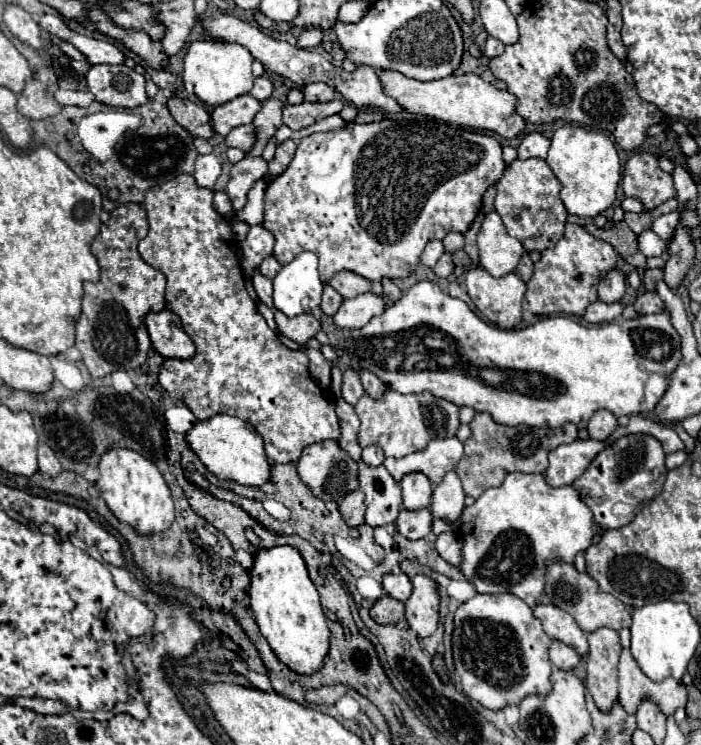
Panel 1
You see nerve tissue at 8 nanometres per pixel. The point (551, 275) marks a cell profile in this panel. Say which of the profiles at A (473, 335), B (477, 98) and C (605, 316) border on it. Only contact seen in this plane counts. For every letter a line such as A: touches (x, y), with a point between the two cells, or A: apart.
A: touches (559, 315)
B: apart
C: touches (587, 306)

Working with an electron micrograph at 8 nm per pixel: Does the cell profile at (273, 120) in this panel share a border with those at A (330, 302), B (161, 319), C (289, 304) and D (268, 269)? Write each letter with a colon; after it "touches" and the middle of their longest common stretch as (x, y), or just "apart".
A: apart
B: apart
C: apart
D: apart

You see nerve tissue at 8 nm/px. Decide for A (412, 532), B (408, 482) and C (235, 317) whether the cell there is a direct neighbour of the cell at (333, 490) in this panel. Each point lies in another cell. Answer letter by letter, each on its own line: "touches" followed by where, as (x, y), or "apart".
A: apart
B: apart
C: touches (312, 443)

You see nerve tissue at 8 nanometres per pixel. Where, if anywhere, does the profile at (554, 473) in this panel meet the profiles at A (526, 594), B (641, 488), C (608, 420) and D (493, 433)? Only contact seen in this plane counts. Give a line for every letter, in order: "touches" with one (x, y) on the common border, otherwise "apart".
A: touches (553, 486)
B: touches (587, 466)
C: touches (596, 440)
D: touches (555, 448)

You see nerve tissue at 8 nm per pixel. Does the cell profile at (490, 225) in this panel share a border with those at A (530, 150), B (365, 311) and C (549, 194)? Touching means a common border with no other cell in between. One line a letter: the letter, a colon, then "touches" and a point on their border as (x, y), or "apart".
A: apart
B: apart
C: touches (508, 232)

